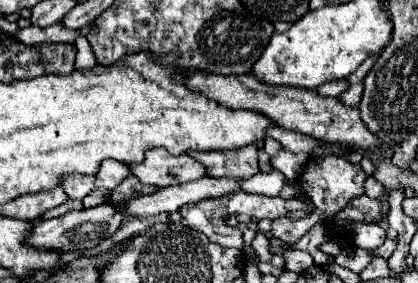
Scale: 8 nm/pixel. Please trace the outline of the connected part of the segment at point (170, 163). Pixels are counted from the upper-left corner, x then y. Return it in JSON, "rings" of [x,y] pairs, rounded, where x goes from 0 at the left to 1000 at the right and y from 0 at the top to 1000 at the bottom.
{"rings":[[[395,523],[352,530],[347,565],[337,580],[313,580],[309,594],[318,622],[328,622],[342,650],[361,650],[376,664],[443,650],[495,622],[495,601],[481,572],[447,544],[409,551]]]}

